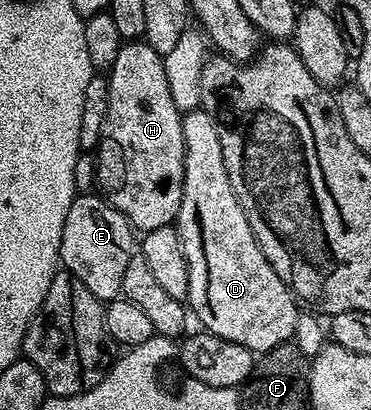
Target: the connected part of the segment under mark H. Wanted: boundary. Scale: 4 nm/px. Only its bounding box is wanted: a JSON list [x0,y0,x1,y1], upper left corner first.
[94,39,184,233]

